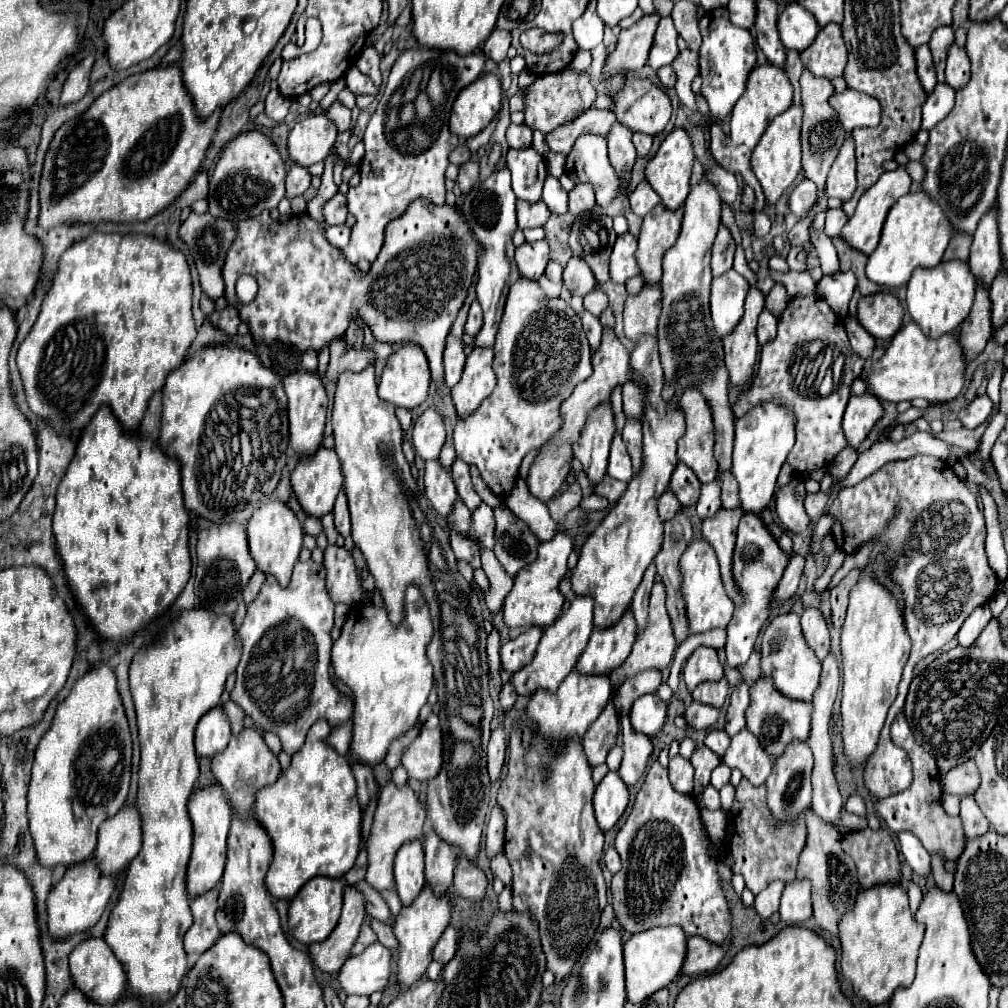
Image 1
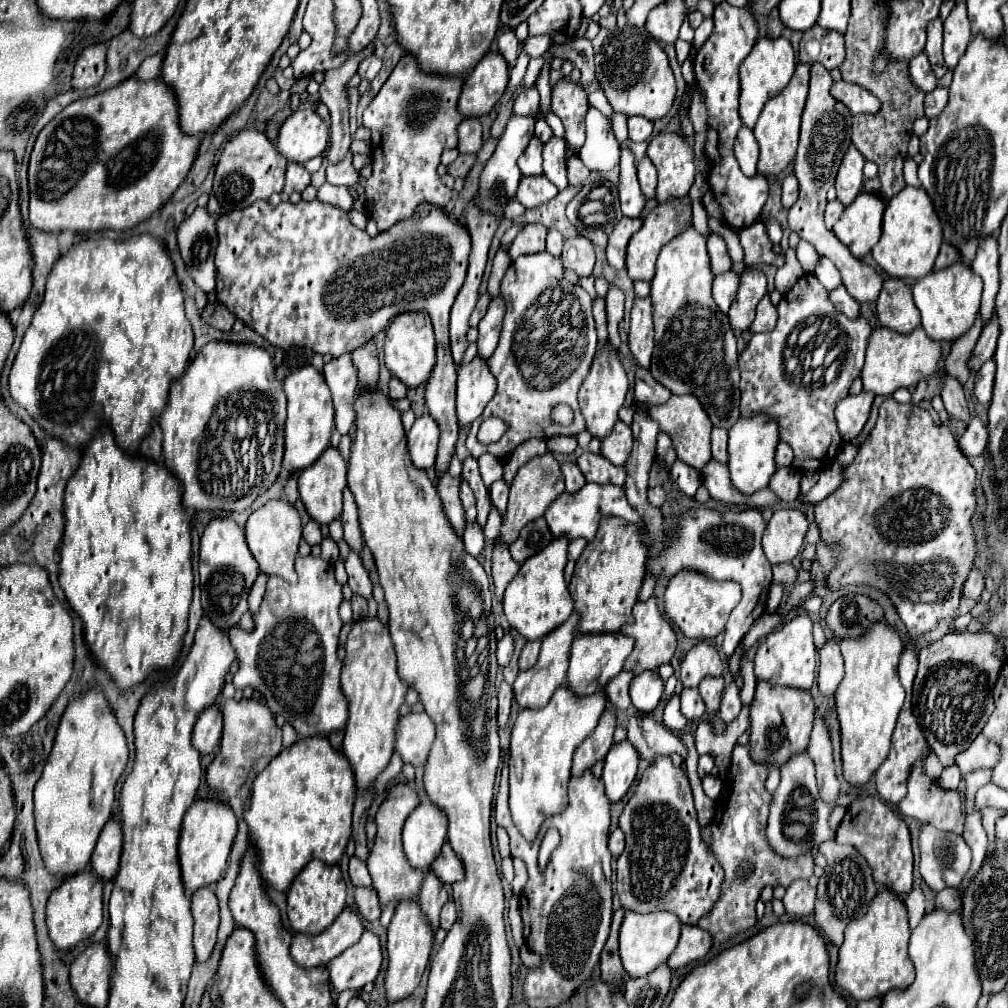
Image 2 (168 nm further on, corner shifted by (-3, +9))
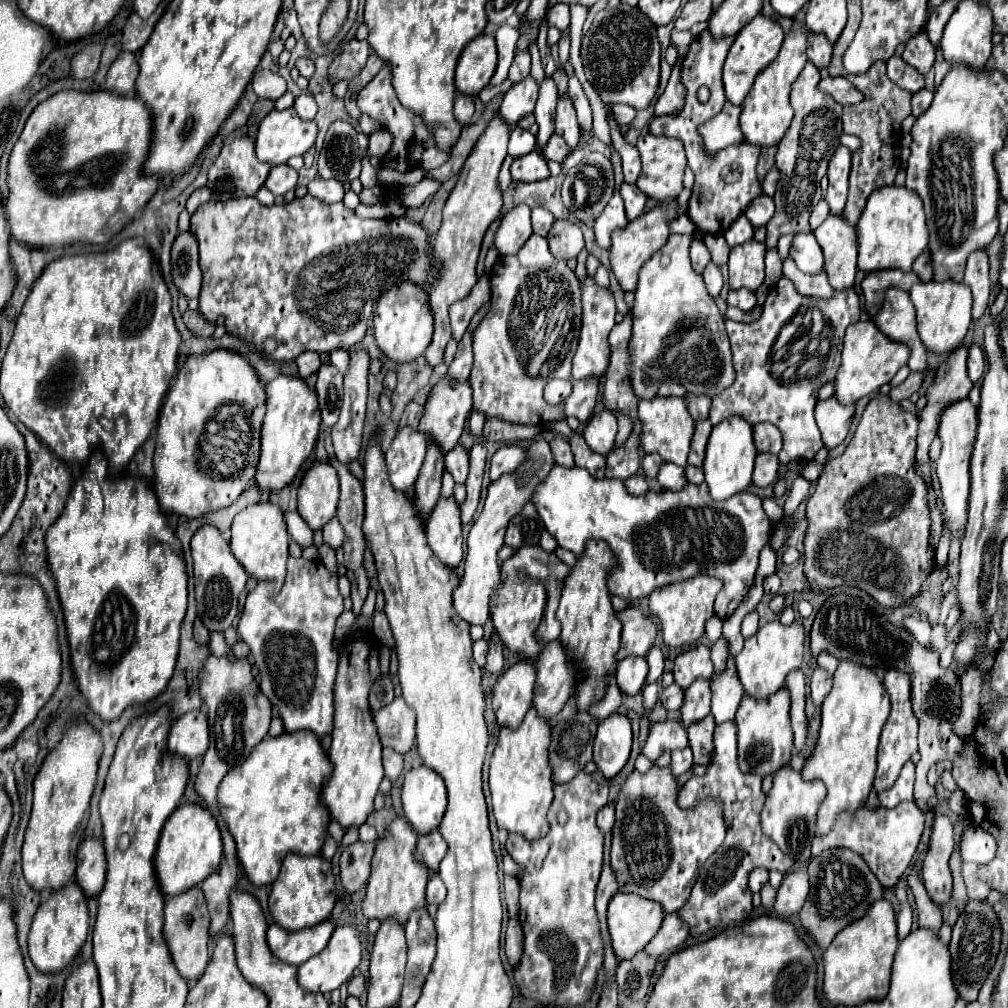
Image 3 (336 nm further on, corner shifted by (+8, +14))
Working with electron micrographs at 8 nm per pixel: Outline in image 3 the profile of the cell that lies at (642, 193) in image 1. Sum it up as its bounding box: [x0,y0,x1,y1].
[608,111,640,184]

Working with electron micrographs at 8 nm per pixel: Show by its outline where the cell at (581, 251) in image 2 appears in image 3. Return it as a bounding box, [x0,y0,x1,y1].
[548,220,584,260]

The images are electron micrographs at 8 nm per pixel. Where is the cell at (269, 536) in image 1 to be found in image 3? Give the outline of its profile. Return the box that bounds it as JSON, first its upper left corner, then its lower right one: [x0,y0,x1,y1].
[230,500,288,586]

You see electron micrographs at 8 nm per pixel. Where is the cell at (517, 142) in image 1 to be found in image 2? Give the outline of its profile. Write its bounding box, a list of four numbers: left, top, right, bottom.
[513,85,539,115]

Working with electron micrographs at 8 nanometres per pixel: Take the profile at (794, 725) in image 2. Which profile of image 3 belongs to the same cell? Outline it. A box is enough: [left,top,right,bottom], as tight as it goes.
[736,688,792,774]

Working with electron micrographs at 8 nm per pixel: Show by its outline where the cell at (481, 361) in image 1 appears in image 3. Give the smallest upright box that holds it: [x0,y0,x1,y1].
[418,376,472,452]

